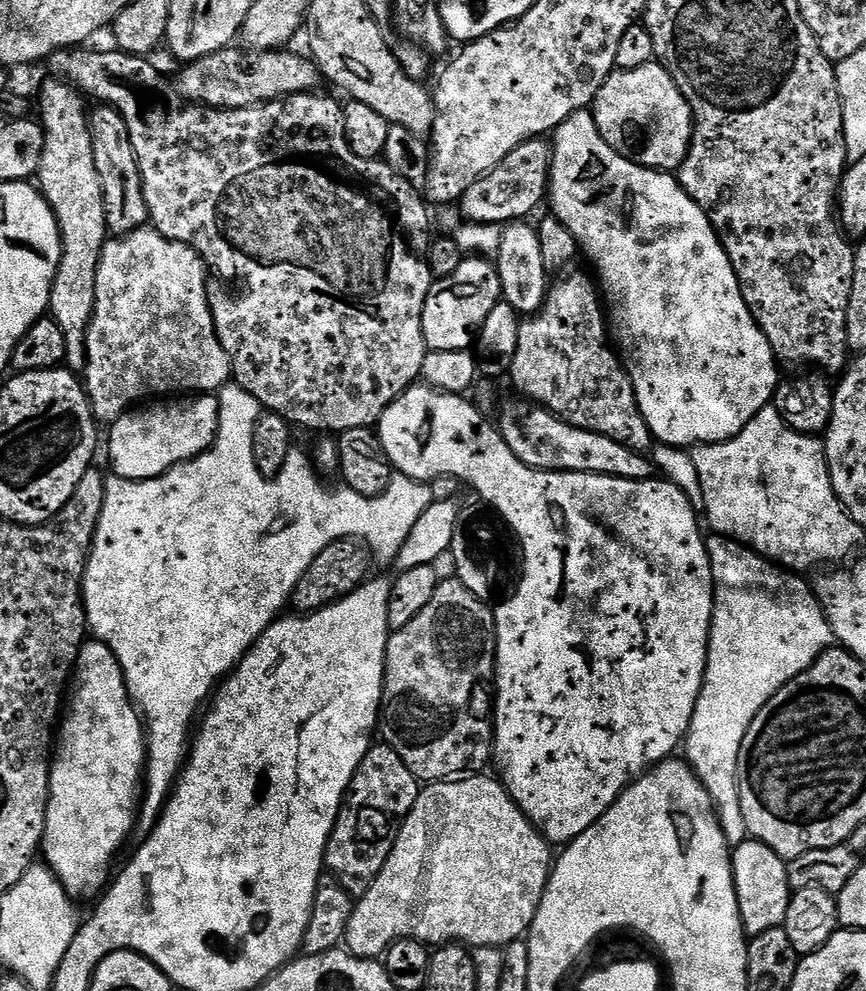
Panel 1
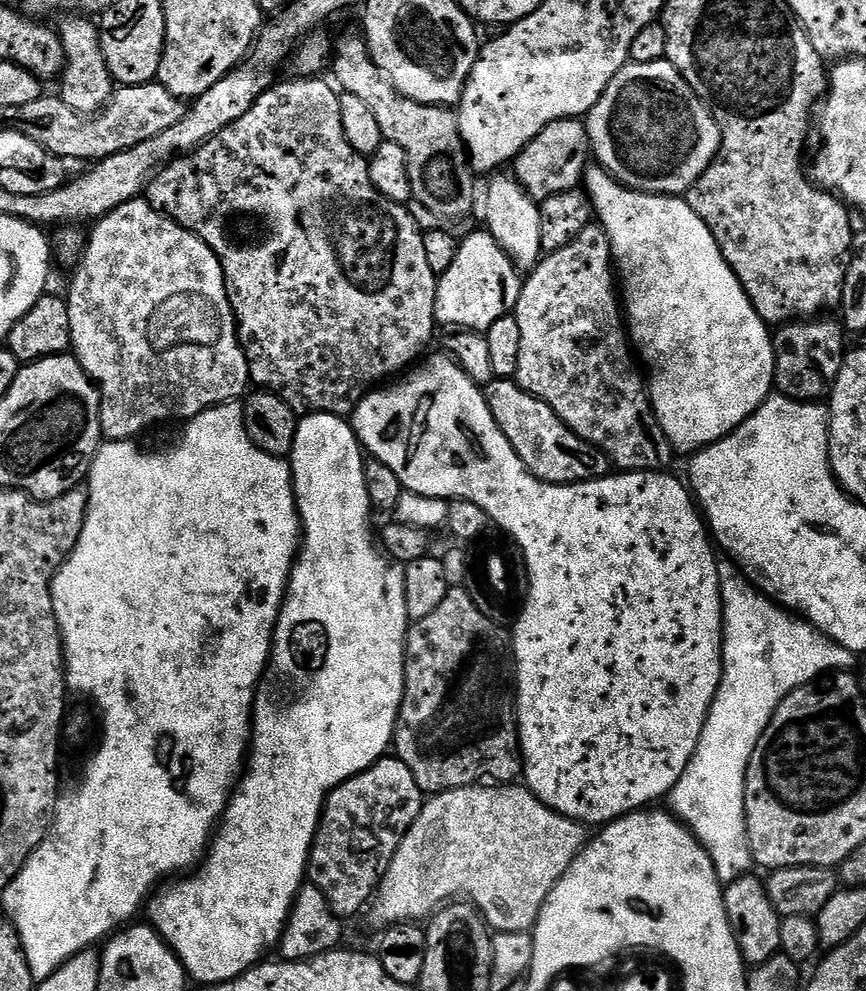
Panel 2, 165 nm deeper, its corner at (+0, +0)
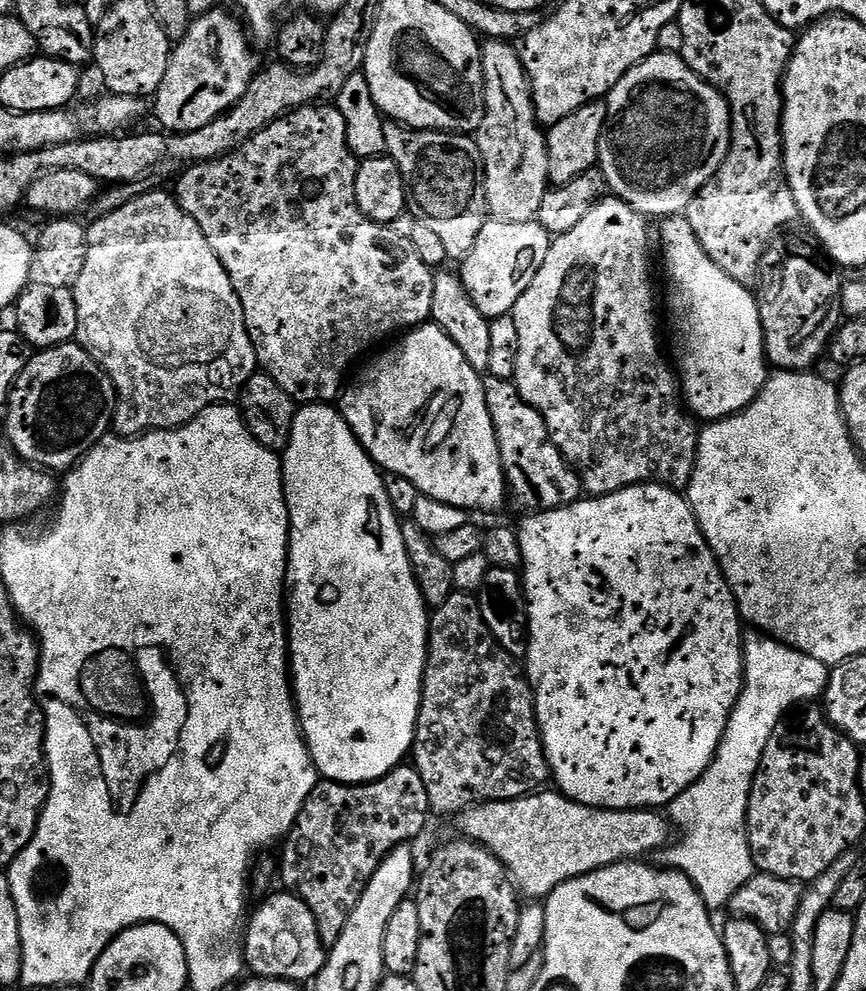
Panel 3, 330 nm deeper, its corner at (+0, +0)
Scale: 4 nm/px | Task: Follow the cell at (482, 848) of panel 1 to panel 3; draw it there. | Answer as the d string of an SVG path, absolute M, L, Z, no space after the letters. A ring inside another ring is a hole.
M541 790L517 800L489 800L483 804L473 804L465 812L459 813L461 837L483 844L504 864L519 895L532 902L540 902L548 897L558 886L579 876L602 870L619 860L644 858L655 848L663 849L669 843L670 824L659 811L633 810L619 812L609 808L591 808L579 804L559 791Z

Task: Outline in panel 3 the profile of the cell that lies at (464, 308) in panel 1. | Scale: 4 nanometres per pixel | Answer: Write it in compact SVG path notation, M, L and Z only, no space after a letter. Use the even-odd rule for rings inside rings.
M489 218L484 221L482 234L478 234L472 253L459 265L458 275L466 294L470 294L474 306L482 310L486 319L491 322L511 314L518 298L522 298L530 282L534 282L534 274L542 270L553 239L552 233L547 232L537 219L506 222Z

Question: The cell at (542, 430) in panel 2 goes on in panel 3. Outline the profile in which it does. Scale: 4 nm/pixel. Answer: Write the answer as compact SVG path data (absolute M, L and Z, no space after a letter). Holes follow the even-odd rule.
M488 376L484 380L484 393L496 431L506 488L511 499L513 496L522 507L528 508L524 510L529 513L549 512L581 499L580 475L566 462L558 446L554 446L542 414L538 414L534 406L521 398L515 383L512 380Z

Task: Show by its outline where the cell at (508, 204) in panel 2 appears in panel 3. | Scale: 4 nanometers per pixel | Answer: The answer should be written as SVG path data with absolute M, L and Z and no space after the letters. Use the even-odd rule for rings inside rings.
M502 40L487 41L482 48L484 53L484 121L474 133L474 139L484 158L484 189L488 199L489 213L497 220L506 222L526 222L536 219L538 206L548 193L548 142L546 132L538 123L536 108L532 104L530 81L520 61L515 47Z

